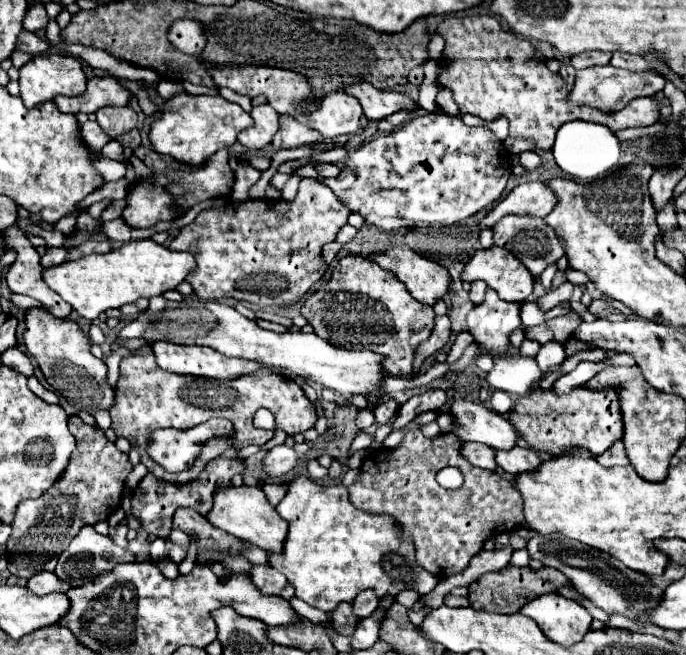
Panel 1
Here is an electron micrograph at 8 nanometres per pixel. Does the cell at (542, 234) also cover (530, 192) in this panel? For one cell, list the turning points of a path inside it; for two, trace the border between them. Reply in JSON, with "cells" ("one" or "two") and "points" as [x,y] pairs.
{"cells":"two","points":[[492,229],[496,226],[496,223],[500,222],[500,219],[503,219],[508,215],[533,216],[533,218],[542,217]]}

